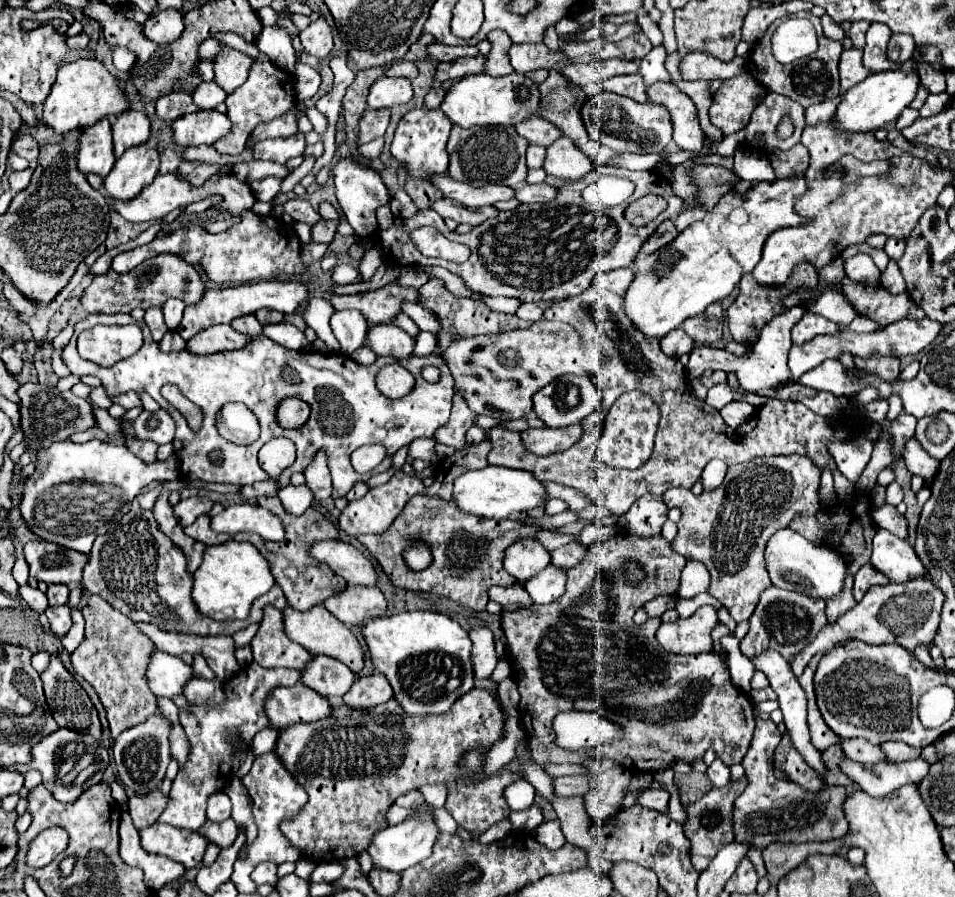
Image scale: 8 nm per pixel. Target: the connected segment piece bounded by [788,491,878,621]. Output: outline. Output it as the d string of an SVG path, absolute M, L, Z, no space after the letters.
M856 491L848 501L840 501L836 499L832 505L828 507L820 507L820 511L828 511L828 523L820 525L818 519L816 519L816 513L814 515L796 515L796 519L792 519L792 523L788 525L792 531L798 531L800 535L804 535L806 539L810 539L812 543L816 541L822 541L824 545L830 545L836 553L840 553L846 561L846 581L844 581L844 591L836 597L836 599L826 599L826 615L830 615L832 619L830 621L836 621L836 617L844 611L848 611L850 607L856 605L854 597L852 597L852 581L854 581L854 575L856 571L866 565L870 561L870 551L872 551L872 537L874 533L878 531L876 523L872 521L872 515L870 515L870 509L872 507L872 495L870 493L862 493L862 491Z

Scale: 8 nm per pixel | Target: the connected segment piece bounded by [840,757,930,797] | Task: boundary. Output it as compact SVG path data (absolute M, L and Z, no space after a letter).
M846 757L840 767L870 797L886 797L908 783L920 783L930 769L930 765L920 757L906 763L884 763L884 765L852 763L852 759Z

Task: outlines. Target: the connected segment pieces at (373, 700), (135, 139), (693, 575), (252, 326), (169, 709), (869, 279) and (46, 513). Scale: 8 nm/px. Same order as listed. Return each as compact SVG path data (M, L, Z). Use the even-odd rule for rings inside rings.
M372 673L368 677L358 677L356 683L350 687L350 691L344 695L344 703L348 707L374 707L378 703L384 703L392 699L392 687L384 679L384 675Z
M124 111L112 121L112 141L114 153L120 157L128 147L146 143L150 137L150 121L144 111Z
M690 559L682 571L682 577L680 577L680 591L678 591L678 597L682 599L690 599L698 593L704 593L708 591L708 585L710 585L710 575L706 571L706 567L700 563L700 561L694 561Z
M254 315L238 317L238 319L234 319L230 325L232 325L232 329L240 331L242 335L252 335L252 337L256 337L256 335L262 333L262 325L258 323L258 319L256 319Z
M157 697L157 706L160 713L162 713L168 720L178 721L179 723L179 709L172 700L165 697Z
M858 253L850 259L844 261L844 271L850 279L854 281L864 281L864 283L870 283L870 285L876 285L878 283L878 271L876 271L876 265L872 261L870 255L864 255L864 253Z
M72 441L52 443L48 449L34 453L36 469L24 487L20 515L28 529L40 539L48 539L56 545L70 547L74 551L88 553L98 535L104 535L118 523L124 511L130 511L132 499L152 481L170 481L178 475L178 459L172 455L166 461L144 463L126 445L114 445L106 441L86 441L82 445ZM106 507L114 511L96 511Z

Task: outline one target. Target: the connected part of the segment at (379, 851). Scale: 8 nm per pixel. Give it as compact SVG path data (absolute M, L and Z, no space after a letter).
M420 815L420 817L408 819L400 825L390 825L386 829L378 831L366 851L372 857L374 867L394 871L394 873L402 873L404 869L424 861L432 853L432 845L436 841L438 833L440 833L440 829L434 825L434 819L428 817L428 815Z

